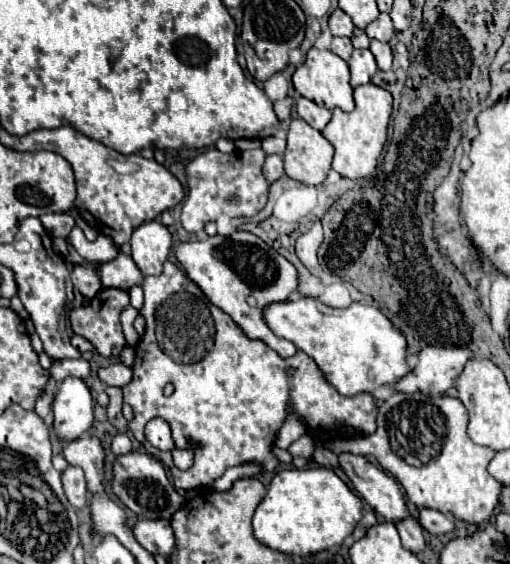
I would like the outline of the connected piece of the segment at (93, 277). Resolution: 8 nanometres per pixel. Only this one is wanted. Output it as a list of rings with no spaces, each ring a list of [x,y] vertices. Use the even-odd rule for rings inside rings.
[[[83,264],[75,266],[71,272],[71,280],[73,280],[75,290],[79,290],[87,298],[93,298],[103,288],[97,270],[91,266],[83,266]]]

